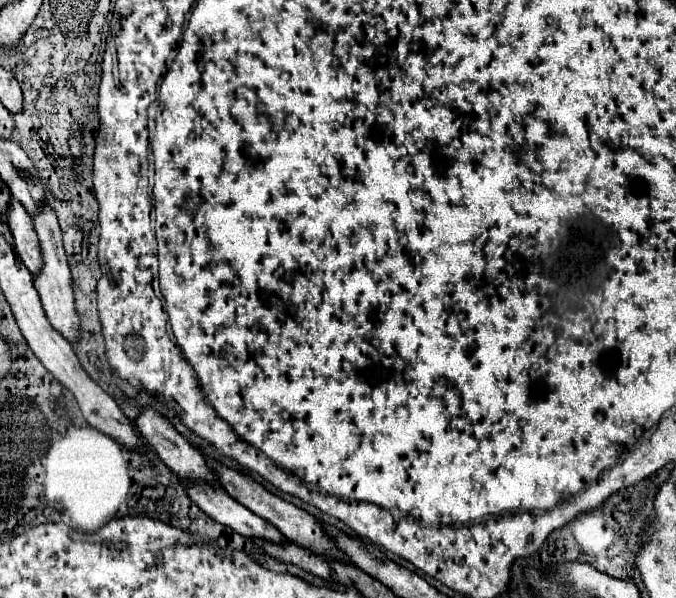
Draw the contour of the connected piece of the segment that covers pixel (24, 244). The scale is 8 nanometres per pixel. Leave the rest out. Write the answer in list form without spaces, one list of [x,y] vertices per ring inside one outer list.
[[[11,201],[7,213],[7,225],[15,237],[15,247],[21,261],[31,273],[35,273],[35,269],[43,265],[43,257],[39,253],[39,239],[35,237],[35,227],[31,225],[29,213],[17,201]]]

